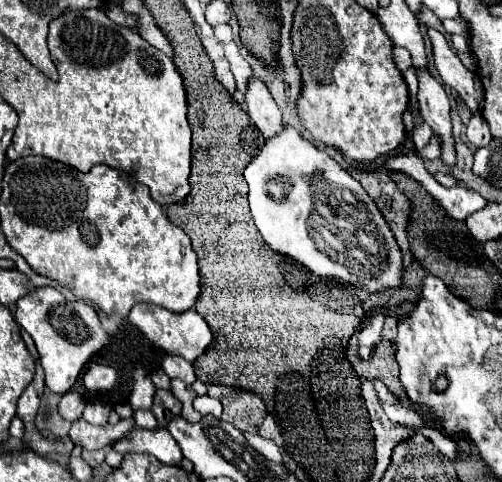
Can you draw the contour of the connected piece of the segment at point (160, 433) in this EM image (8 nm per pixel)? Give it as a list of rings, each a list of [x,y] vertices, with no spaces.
[[[137,428],[135,432],[131,432],[131,438],[121,438],[119,442],[115,442],[113,450],[119,454],[147,452],[169,466],[181,466],[181,460],[183,460],[179,444],[167,434],[165,428],[159,428],[155,432]]]

